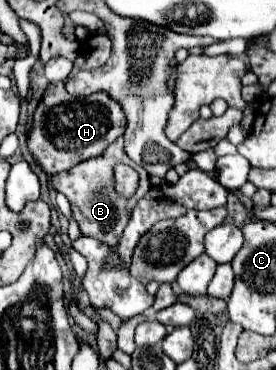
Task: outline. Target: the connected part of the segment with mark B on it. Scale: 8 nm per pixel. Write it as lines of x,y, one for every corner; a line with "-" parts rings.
117,138
113,144
109,144
109,148
101,156
91,158
91,160
83,160
71,170
55,174
51,180
55,190
69,198
71,208
73,208
73,218
77,220
81,232
87,236
93,236
105,244
111,244
111,246
121,240
121,234
123,234
123,228
127,226
131,210
135,208
137,200
141,196
145,196
145,192
151,188
149,174
139,164
133,164
133,168
139,172
139,192
137,192
137,196
131,196
131,198
119,196
115,192
115,180
113,180
113,168
117,164
131,166
131,158
123,150
123,138

